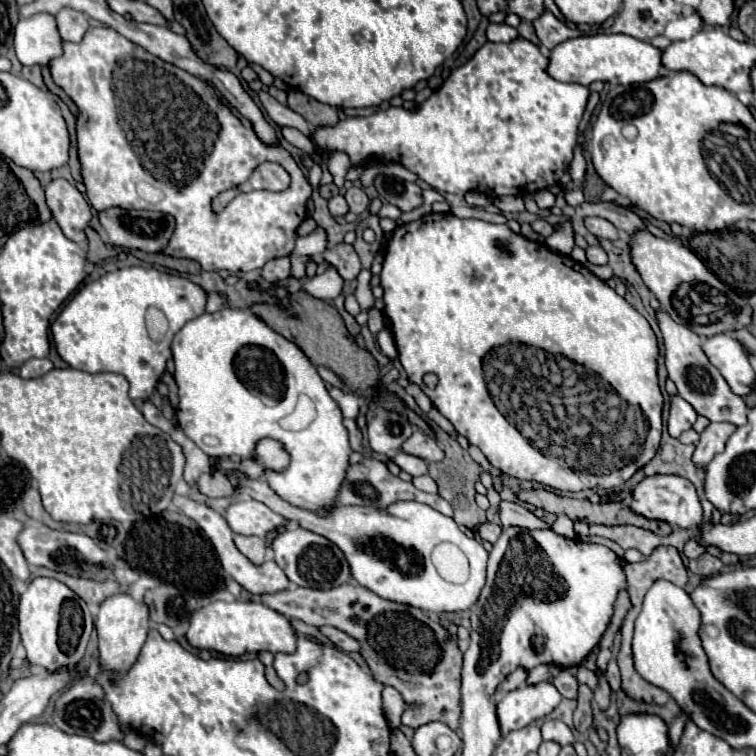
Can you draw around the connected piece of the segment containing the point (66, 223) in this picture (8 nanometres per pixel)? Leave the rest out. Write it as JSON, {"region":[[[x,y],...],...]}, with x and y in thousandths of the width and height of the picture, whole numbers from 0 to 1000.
{"region":[[[75,235],[60,246],[60,259],[62,272],[83,310],[102,323],[112,323],[115,315],[110,304],[120,291],[120,275],[110,257],[94,241]]]}

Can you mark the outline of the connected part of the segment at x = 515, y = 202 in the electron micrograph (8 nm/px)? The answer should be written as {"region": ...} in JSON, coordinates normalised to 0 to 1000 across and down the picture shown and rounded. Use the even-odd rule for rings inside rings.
{"region":[[[657,259],[652,265],[652,270],[663,278],[663,280],[692,280],[692,265],[689,259]]]}

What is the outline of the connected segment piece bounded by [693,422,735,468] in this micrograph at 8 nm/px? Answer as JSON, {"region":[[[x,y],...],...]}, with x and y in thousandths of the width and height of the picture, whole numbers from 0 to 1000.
{"region":[[[940,558],[933,571],[927,574],[927,582],[922,585],[922,593],[917,598],[917,614],[922,619],[935,619],[935,614],[943,608],[943,603],[954,601],[959,595],[959,585],[970,574],[972,563],[970,561],[948,561]]]}

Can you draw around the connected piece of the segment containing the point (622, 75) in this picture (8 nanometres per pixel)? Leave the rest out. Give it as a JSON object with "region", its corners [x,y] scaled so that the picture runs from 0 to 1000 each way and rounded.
{"region":[[[787,45],[753,50],[737,58],[726,71],[726,85],[721,95],[742,108],[776,114],[787,106],[808,111],[848,111],[869,103],[874,90],[874,66],[864,63],[861,58],[827,45]]]}

